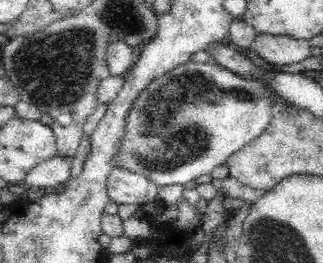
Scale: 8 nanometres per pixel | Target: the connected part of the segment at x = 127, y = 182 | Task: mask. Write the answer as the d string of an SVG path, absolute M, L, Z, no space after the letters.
M114 168L107 179L107 191L110 200L116 204L152 204L156 200L157 184L148 178L126 171L122 168Z

